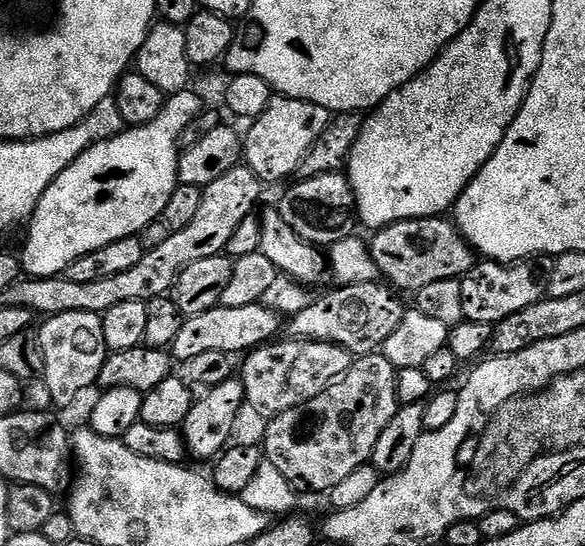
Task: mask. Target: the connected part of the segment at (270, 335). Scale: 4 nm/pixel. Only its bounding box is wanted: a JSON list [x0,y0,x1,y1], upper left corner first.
[172,302,283,365]

